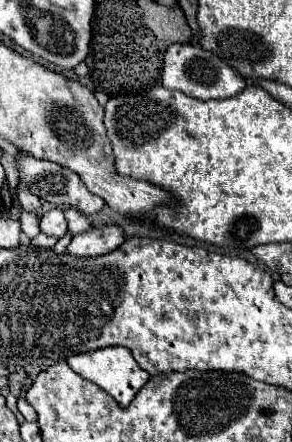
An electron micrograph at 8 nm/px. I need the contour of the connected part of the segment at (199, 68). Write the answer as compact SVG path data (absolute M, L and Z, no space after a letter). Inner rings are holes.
M182 43L182 45L170 45L164 55L162 85L166 89L180 91L196 99L224 99L240 93L246 87L246 79L238 77L238 73L232 67L228 67L214 53L202 49L200 45Z

